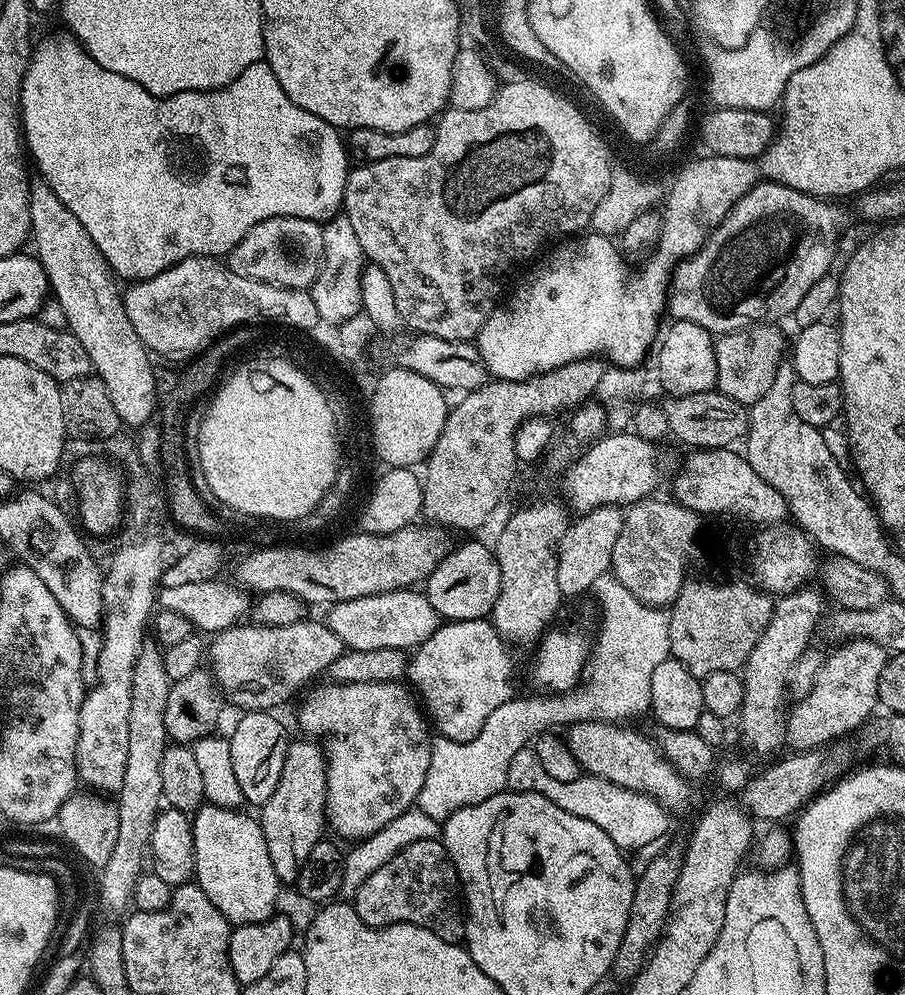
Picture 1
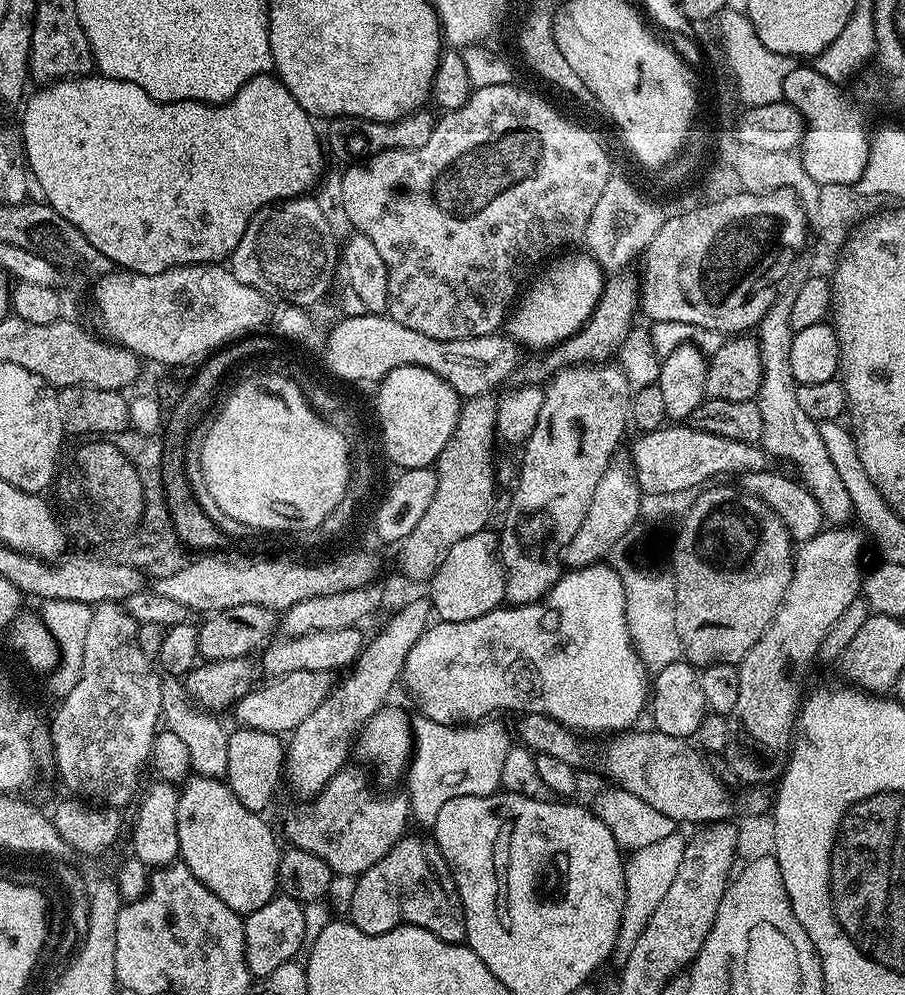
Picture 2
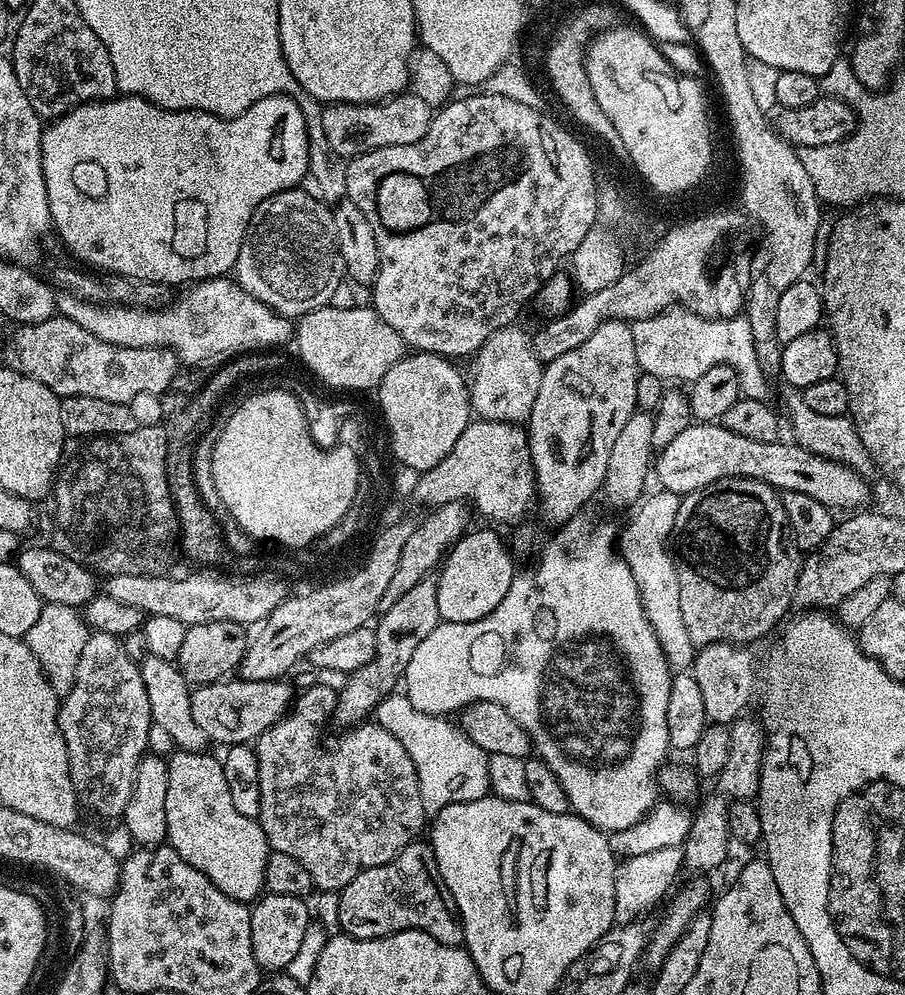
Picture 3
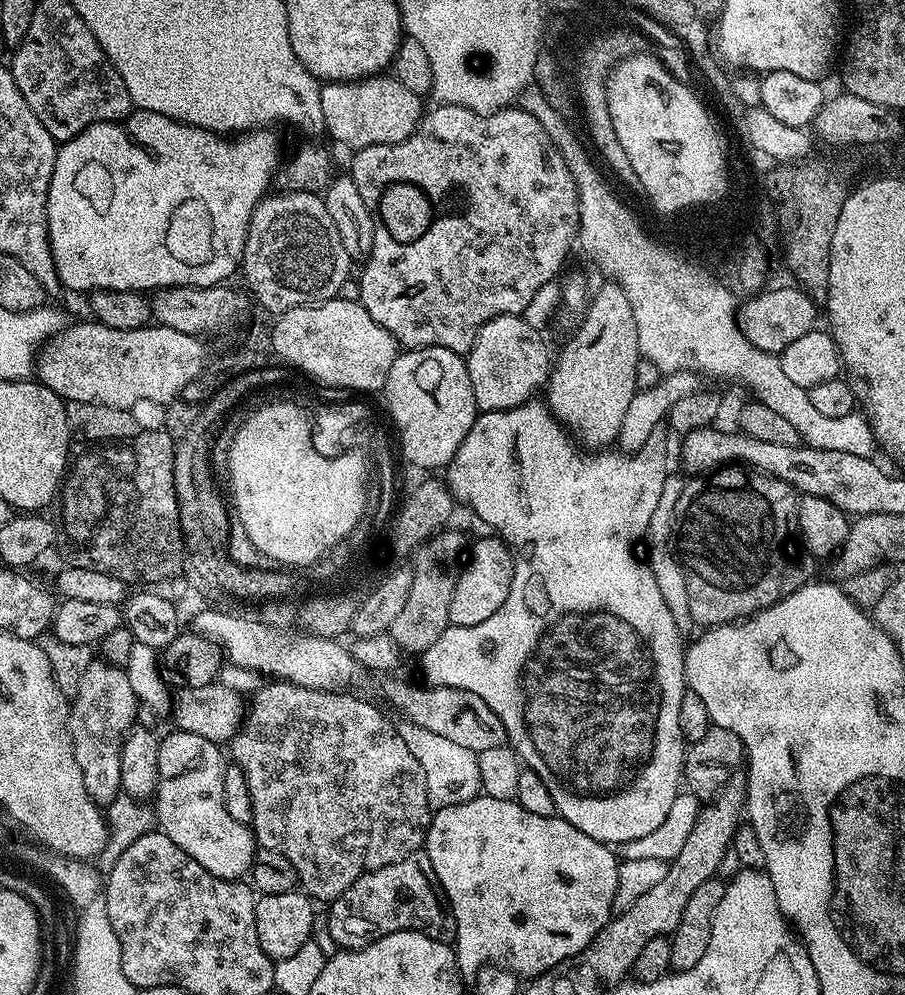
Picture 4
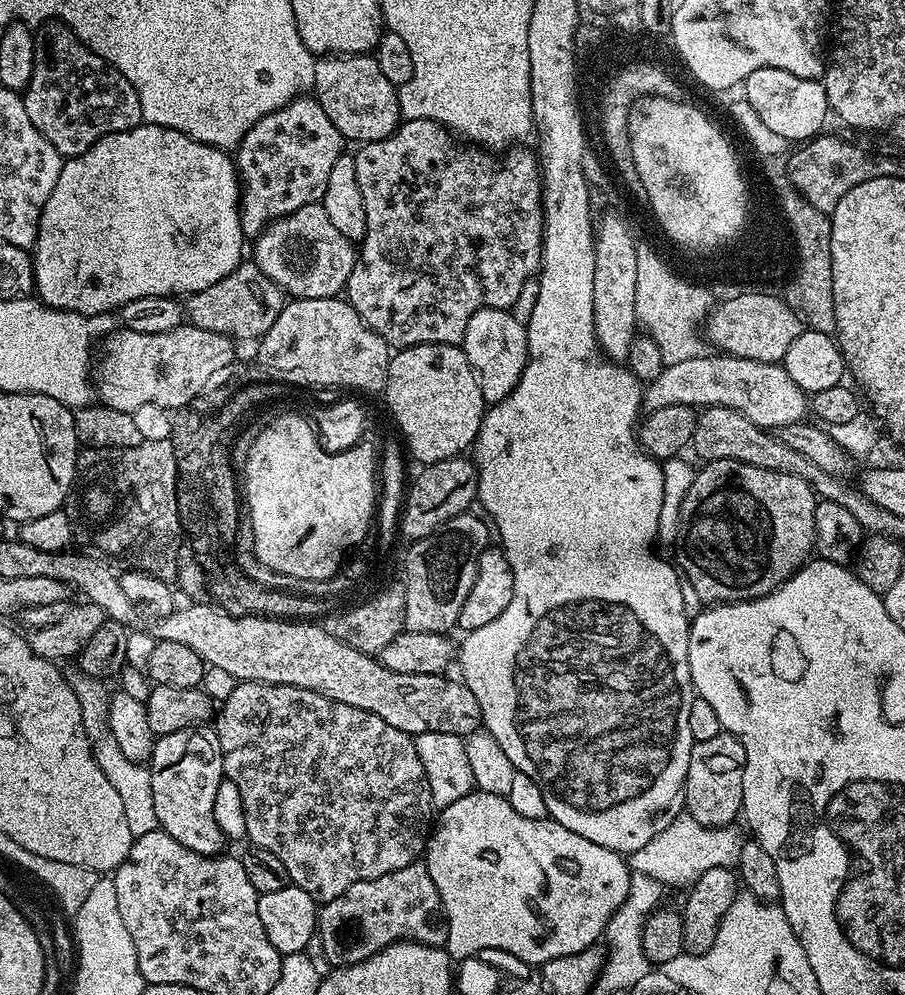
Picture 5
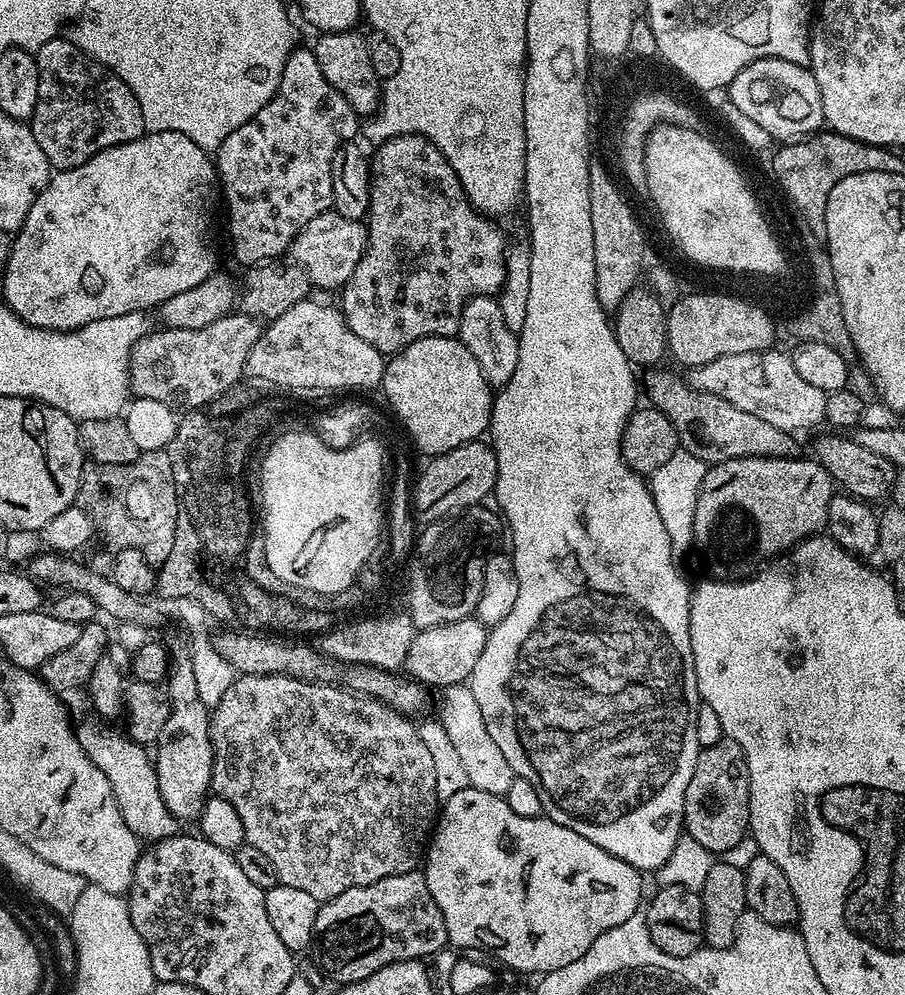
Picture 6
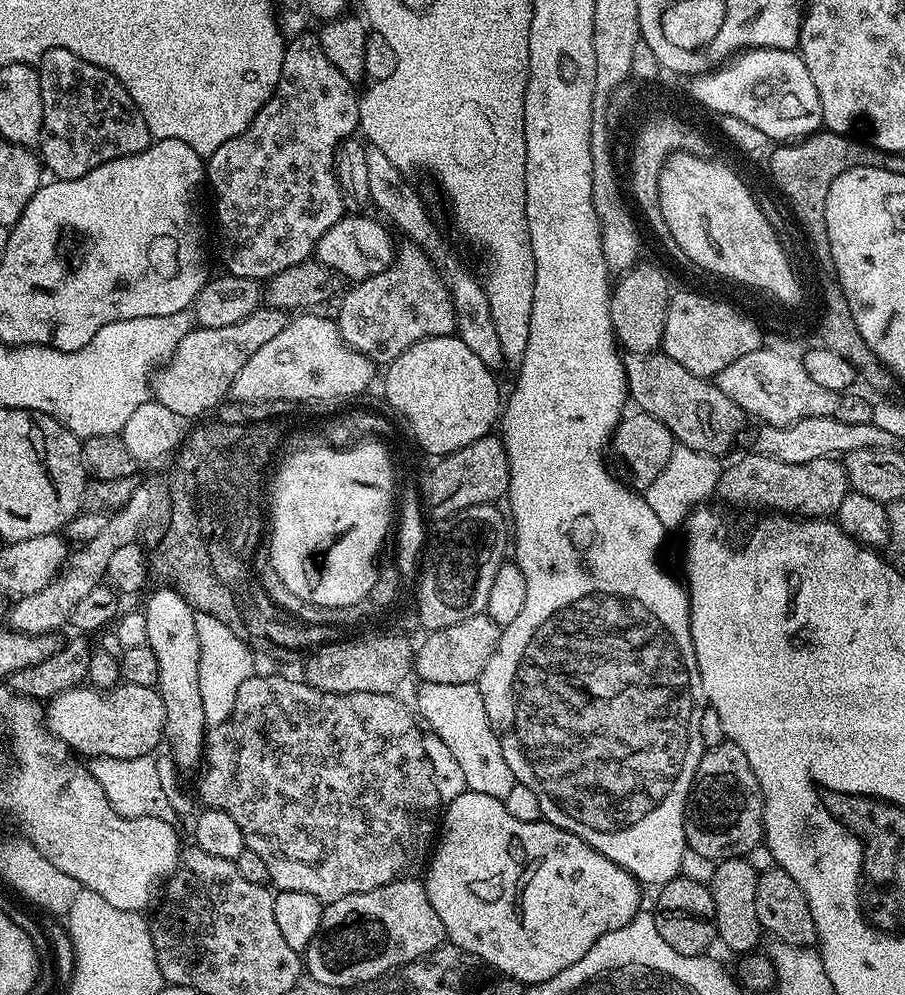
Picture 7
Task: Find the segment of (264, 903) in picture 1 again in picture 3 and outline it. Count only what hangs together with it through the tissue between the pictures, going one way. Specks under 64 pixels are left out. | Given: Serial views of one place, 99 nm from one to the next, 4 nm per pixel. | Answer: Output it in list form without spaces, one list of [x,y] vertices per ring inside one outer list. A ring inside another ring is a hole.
[[[176,750],[167,757],[168,777],[170,786],[166,786],[166,830],[168,831],[167,843],[194,870],[202,870],[222,894],[235,900],[252,902],[265,891],[264,875],[268,861],[269,833],[262,830],[259,819],[251,820],[246,814],[238,814],[238,809],[230,799],[230,786],[226,786],[226,774],[223,763],[212,756],[207,756],[207,751],[185,752]]]

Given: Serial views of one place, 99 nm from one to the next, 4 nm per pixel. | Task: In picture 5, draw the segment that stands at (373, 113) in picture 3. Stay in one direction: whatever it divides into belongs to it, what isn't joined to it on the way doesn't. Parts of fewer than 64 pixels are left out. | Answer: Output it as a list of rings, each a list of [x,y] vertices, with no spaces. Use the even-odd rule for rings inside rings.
[[[372,54],[317,59],[314,96],[345,141],[356,140],[357,145],[386,138],[402,123],[397,85],[382,74],[382,66]]]

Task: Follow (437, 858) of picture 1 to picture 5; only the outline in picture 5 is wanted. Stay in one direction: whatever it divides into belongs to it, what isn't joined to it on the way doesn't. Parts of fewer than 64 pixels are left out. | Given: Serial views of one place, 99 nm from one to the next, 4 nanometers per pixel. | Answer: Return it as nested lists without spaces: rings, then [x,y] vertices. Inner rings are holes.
[[[413,862],[402,866],[402,870],[382,874],[382,878],[354,882],[350,890],[327,901],[318,912],[318,944],[319,940],[329,965],[332,966],[357,964],[359,960],[370,958],[378,954],[378,950],[396,944],[399,940],[414,940],[418,944],[429,944],[435,948],[447,945],[448,915],[444,913],[444,903],[438,894],[438,886],[434,886],[434,878],[430,878],[427,863]]]

